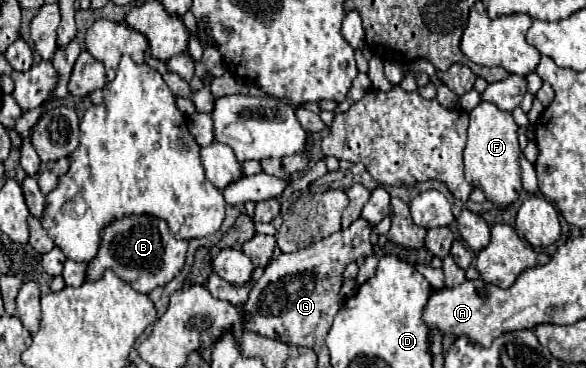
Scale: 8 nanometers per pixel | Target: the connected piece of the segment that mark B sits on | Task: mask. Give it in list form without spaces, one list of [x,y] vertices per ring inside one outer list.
[[[124,216],[120,220],[114,220],[108,228],[104,228],[102,240],[100,240],[100,250],[98,250],[96,258],[92,262],[88,262],[88,280],[98,280],[104,274],[106,268],[112,268],[122,280],[128,280],[128,284],[132,284],[138,292],[148,294],[156,286],[166,286],[182,270],[186,250],[188,250],[188,242],[176,240],[170,234],[168,226],[160,218],[154,218],[154,216]]]

